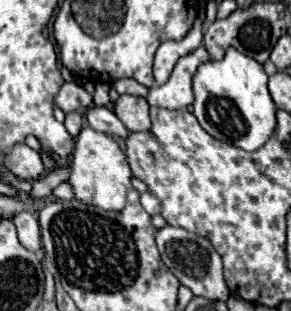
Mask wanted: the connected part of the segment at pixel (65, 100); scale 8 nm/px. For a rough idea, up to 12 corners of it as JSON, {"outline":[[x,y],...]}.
{"outline":[[65,82],[55,104],[67,114],[85,110],[93,96],[77,82]]}

